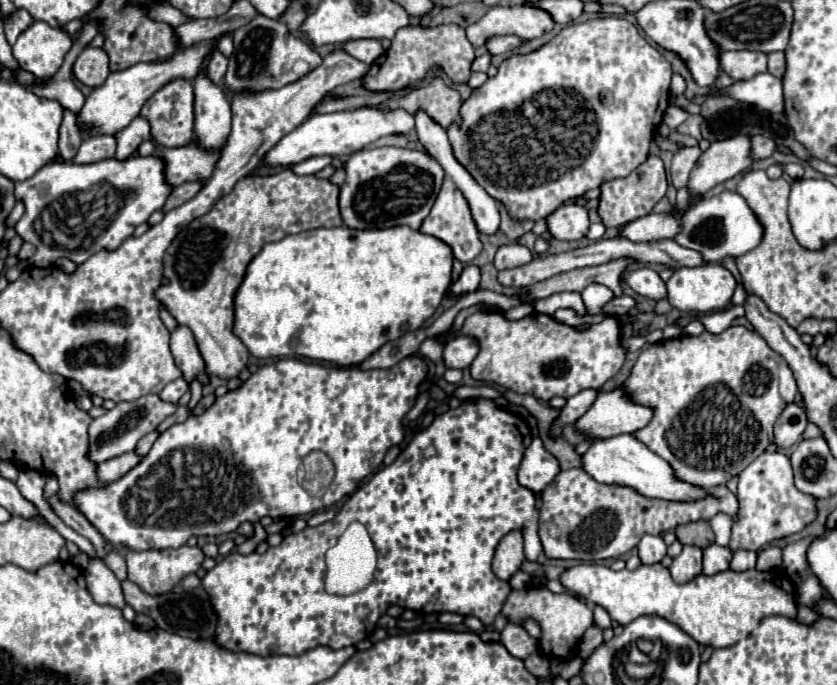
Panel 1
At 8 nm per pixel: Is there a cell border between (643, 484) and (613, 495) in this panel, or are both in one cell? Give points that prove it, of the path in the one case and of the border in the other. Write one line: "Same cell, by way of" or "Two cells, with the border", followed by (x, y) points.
Two cells, with the border (582, 467), (596, 482), (633, 488), (635, 493), (641, 494), (646, 498), (659, 498), (676, 502), (697, 502), (708, 499), (711, 496), (709, 489)

